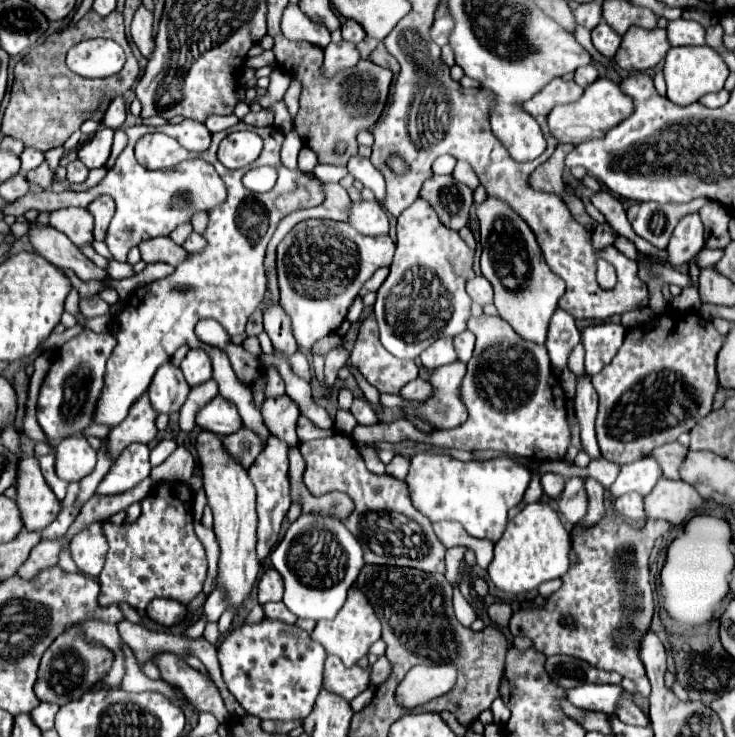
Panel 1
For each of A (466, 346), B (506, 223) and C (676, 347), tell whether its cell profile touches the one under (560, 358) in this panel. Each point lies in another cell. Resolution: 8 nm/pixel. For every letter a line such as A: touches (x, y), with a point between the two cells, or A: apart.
A: apart
B: touches (548, 324)
C: apart

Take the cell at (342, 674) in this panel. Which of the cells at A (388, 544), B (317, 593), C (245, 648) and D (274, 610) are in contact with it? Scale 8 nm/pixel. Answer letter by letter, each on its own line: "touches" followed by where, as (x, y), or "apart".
A: apart
B: apart
C: touches (323, 671)
D: apart

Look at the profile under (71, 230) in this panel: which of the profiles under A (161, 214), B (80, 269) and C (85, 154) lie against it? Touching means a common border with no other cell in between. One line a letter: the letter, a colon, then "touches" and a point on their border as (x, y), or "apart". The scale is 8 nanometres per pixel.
A: touches (68, 206)
B: touches (65, 234)
C: apart

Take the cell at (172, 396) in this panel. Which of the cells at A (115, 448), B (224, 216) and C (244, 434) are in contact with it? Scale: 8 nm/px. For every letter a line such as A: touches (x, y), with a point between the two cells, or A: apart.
A: touches (151, 403)
B: touches (156, 372)
C: apart

